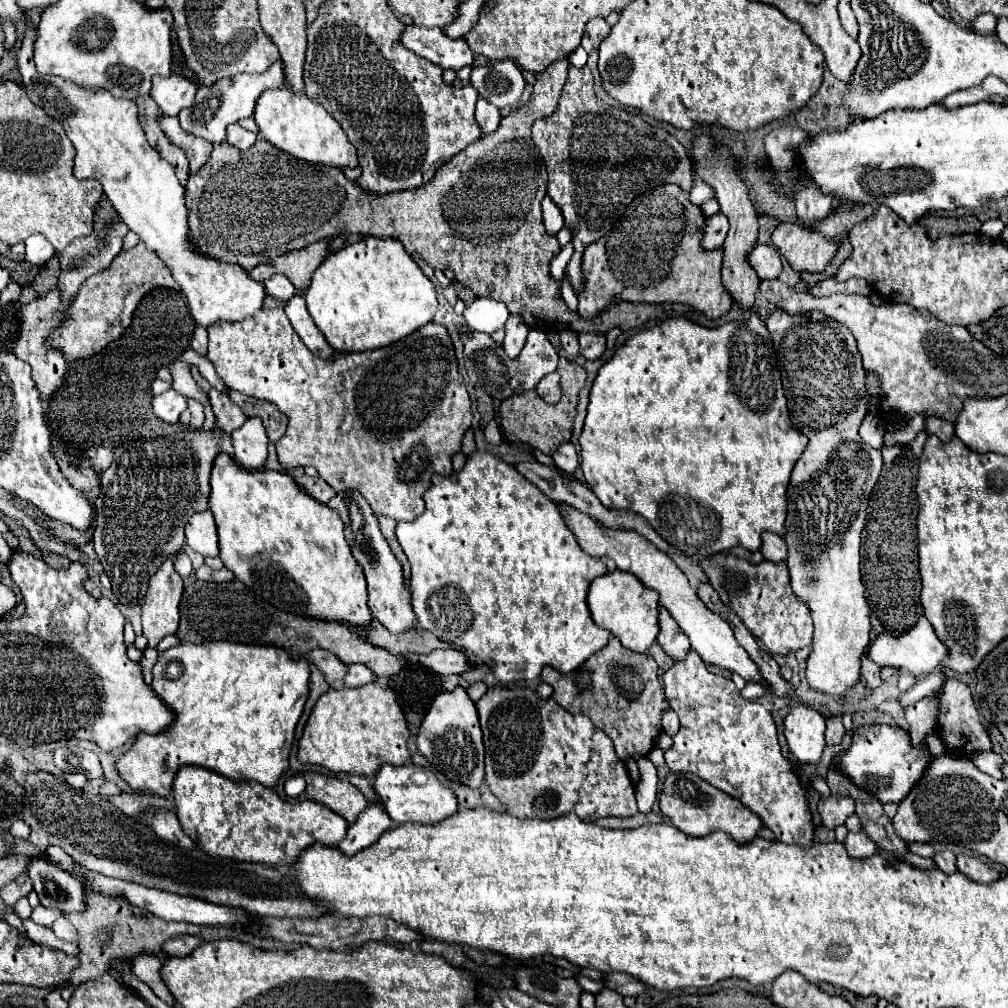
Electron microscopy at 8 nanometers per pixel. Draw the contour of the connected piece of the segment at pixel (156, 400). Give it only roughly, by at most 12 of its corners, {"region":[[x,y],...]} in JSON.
{"region":[[170,388],[152,398],[154,414],[176,424],[186,398]]}

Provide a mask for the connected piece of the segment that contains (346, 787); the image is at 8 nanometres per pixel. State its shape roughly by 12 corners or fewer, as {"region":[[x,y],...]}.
{"region":[[326,778],[306,796],[338,812],[348,824],[368,806],[364,794],[346,780]]}

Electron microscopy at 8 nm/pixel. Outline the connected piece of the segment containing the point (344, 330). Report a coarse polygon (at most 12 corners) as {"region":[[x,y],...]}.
{"region":[[400,240],[328,256],[304,292],[338,352],[428,324],[434,284]]}

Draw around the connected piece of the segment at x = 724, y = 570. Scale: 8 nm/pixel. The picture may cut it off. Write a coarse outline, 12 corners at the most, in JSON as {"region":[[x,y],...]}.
{"region":[[786,562],[704,564],[720,600],[770,652],[812,642]]}

